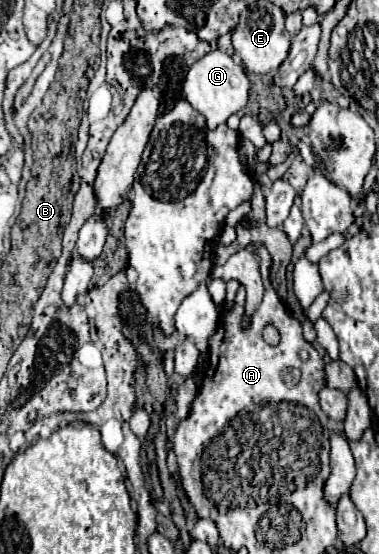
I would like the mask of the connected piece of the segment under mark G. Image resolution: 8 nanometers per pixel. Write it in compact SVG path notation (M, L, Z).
M210 51L202 59L198 59L194 65L190 65L184 85L182 85L182 95L184 99L206 117L206 127L216 129L216 125L226 123L226 119L240 109L246 107L248 103L248 89L250 81L246 77L246 71L242 65L236 65L230 55L222 51Z

